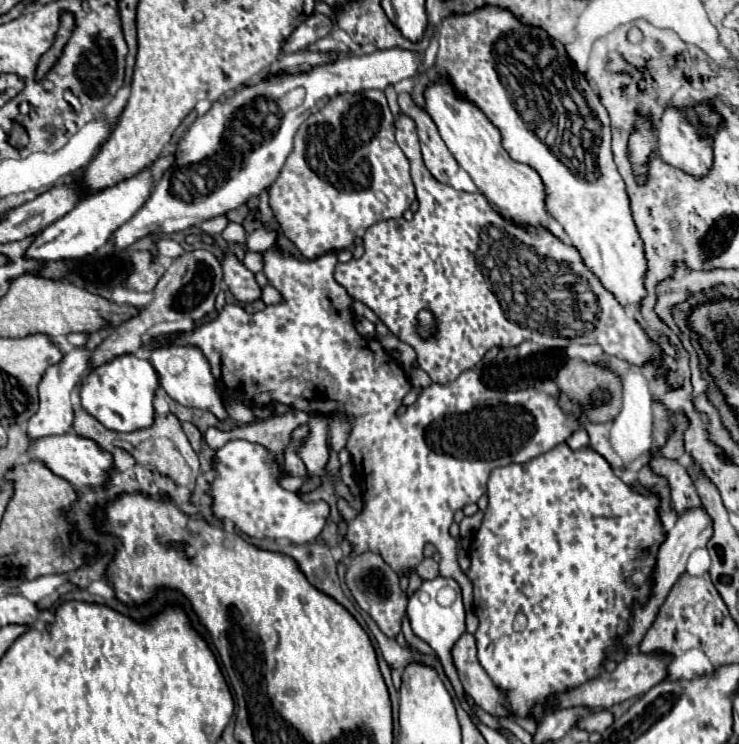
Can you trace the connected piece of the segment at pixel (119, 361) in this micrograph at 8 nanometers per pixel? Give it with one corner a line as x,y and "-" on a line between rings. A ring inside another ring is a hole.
133,353
119,355
101,367
89,369
79,383
79,397
83,409
113,431
137,431
149,427
155,417
153,395
159,387
157,373
147,359
139,359

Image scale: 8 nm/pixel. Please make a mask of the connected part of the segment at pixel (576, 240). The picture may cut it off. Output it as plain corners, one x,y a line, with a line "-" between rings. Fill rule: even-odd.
485,5
471,11
469,15
453,13
445,17
441,21
437,41
437,61
425,75
419,75
413,93
415,103
423,107
425,85
439,77
451,81
461,95
471,99
499,127
503,135
503,147
507,147
509,157
517,163
529,165
539,173
545,187
547,211
563,225
565,233
573,241
573,247
577,247
589,269
627,311
637,315
637,303
645,295
645,255
631,217
625,183
613,161
609,117
597,93
591,89
587,77
577,67
573,67
565,47
557,39
549,37
545,29
525,25
513,13
509,13
509,9
501,7

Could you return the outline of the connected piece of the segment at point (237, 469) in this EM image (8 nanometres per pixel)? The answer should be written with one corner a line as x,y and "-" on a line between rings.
227,441
225,443
225,447
221,447
221,449
217,449
217,453
215,453
215,469
217,469
217,473
219,473
219,479
215,479
213,483
211,483
211,495
213,495
213,513
215,513
215,517
219,517
221,521
225,521
225,519
229,519
229,521
233,521
235,523
235,527
237,529
241,529
243,533
247,533
249,537
257,537
257,539
289,539
289,541
293,541
293,543
309,543
309,541
313,541
313,539
317,539
319,537
319,533
323,531
323,527
325,527
325,521
327,521
327,517
330,515
330,507
324,501
317,502
305,502
301,497
297,497
297,493
291,493
291,491
285,491
279,483
277,483
277,477
287,477
287,475
283,475
281,471
279,471
279,465
275,463
275,457
263,447
263,445
259,445
259,443
249,443
249,441

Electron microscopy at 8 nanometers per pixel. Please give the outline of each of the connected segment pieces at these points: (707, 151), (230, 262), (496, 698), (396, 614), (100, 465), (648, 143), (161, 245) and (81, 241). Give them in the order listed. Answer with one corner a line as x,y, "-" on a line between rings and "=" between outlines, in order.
667,109
661,125
659,125
659,155
673,167
679,167
695,177
701,177
707,173
707,169
713,163
713,151
711,151
711,137
709,137
711,129
705,131
705,135
697,135
693,123
689,121
689,117
681,117
675,109
=
227,255
223,261
225,271
225,283
241,303
251,303
261,297
261,287
255,283
255,275
245,269
241,261
237,261
235,255
=
463,633
453,647
453,661
463,683
465,693
493,717
513,717
515,711
509,707
507,691
495,687
485,669
477,661
477,641
471,633
=
363,553
361,557
355,557
347,567
347,585
361,609
373,617
381,631
389,637
395,637
401,629
401,619
407,607
407,595
399,587
397,573
393,573
393,569
389,569
389,565
385,565
385,561
381,561
381,557
375,553
=
65,433
65,435
59,435
59,437
31,439
29,449
27,449
27,455
29,455
31,459
35,459
35,461
45,463
45,467
47,467
51,473
55,473
55,475
59,475
61,479
65,479
65,481
77,485
79,489
103,485
105,479
107,479
109,469
113,467
111,455
103,453
93,441
83,439
83,437
77,437
75,433
=
645,119
637,121
637,131
629,139
629,157
633,163
633,169
637,173
637,179
645,181
645,163
647,155
655,149
655,135
649,131
649,123
=
159,239
157,241
157,253
165,255
165,257
171,257
171,259
177,259
185,253
185,249
179,243
175,243
173,239
=
173,155
157,159
149,169
141,171
137,177
125,179
115,187
105,189
97,195
85,197
67,215
63,215
61,219
45,227
29,245
25,257
33,261
59,261
59,259
81,259
99,251
109,241
113,229
121,227
125,221
129,221
129,217
133,217
133,213
137,213
137,209
141,209
141,205
149,197
151,185
161,179
161,173
165,173
165,169
171,163
173,163

